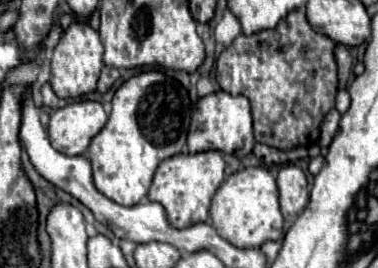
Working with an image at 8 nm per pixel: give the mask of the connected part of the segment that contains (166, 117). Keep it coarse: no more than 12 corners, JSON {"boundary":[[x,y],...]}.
{"boundary":[[163,71],[117,89],[87,157],[131,207],[185,151],[191,101]]}

